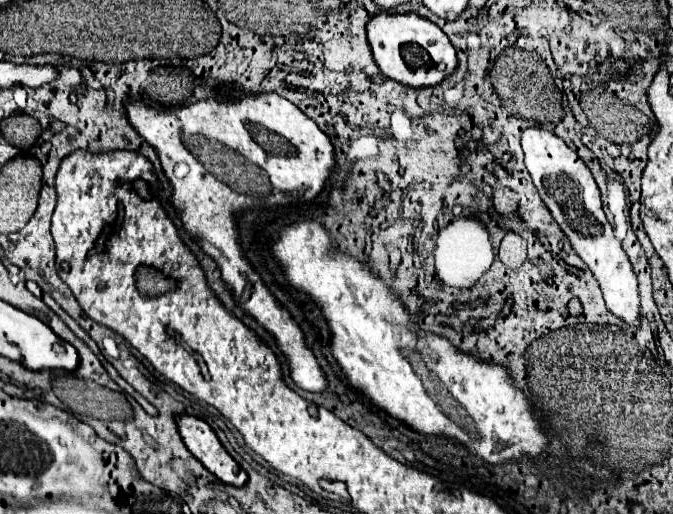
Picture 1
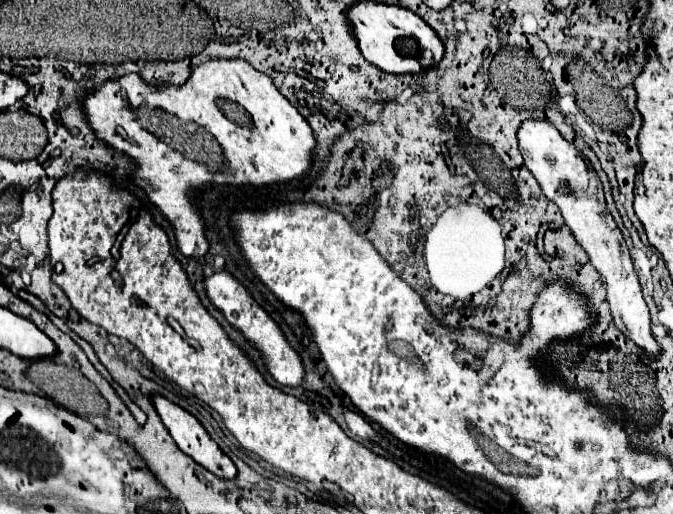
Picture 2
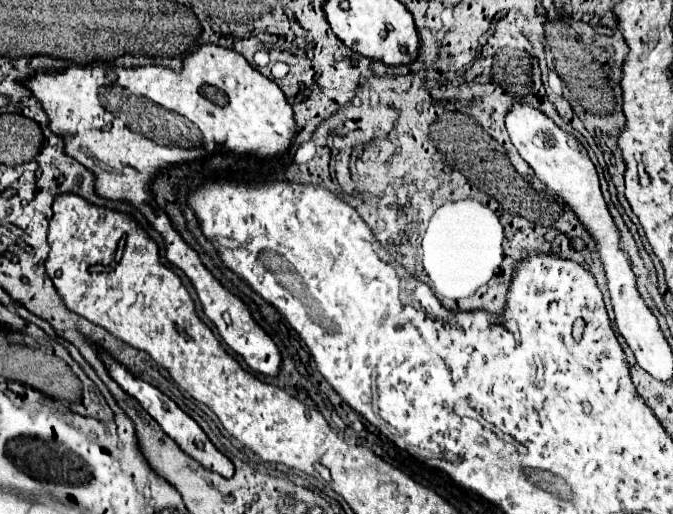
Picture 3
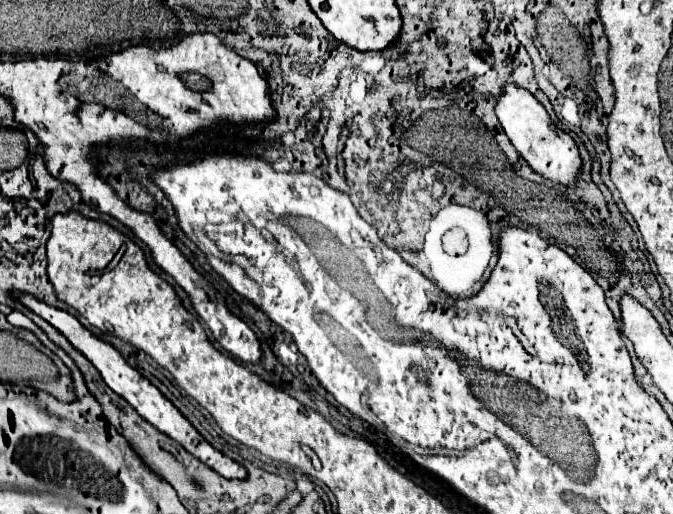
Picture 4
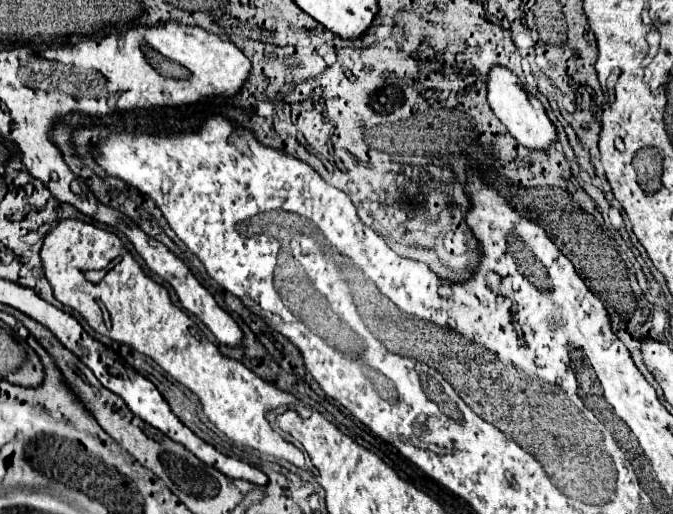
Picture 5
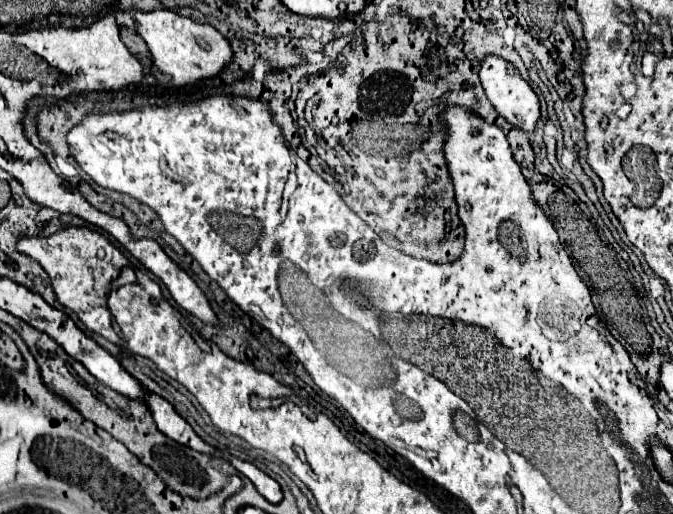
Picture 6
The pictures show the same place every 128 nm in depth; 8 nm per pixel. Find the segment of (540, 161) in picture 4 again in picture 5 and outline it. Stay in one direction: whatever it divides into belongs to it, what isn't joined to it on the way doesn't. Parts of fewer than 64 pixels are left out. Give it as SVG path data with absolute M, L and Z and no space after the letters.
M496 64L490 68L488 72L488 80L486 80L486 88L488 88L488 104L492 108L492 112L498 116L498 120L508 128L508 132L526 148L530 150L546 150L554 138L556 138L556 130L554 124L550 122L550 118L546 116L544 106L540 104L540 100L536 96L532 96L530 92L524 90L522 82L518 80L518 76L508 68Z

